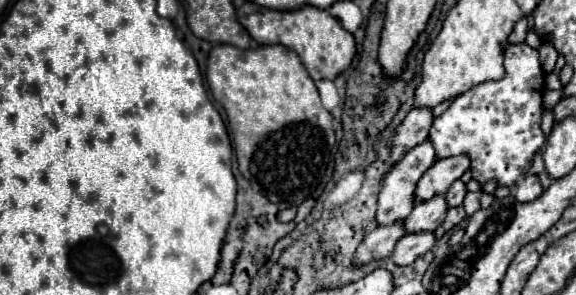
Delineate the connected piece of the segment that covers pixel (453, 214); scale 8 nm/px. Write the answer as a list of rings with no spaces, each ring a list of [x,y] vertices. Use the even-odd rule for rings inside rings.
[[[457,206],[457,208],[449,208],[445,222],[443,222],[443,224],[441,224],[441,226],[435,230],[437,238],[441,238],[445,232],[449,232],[449,230],[451,230],[451,228],[455,228],[457,224],[461,224],[465,218],[467,218],[467,214],[465,214],[465,208],[463,208],[463,206]]]

